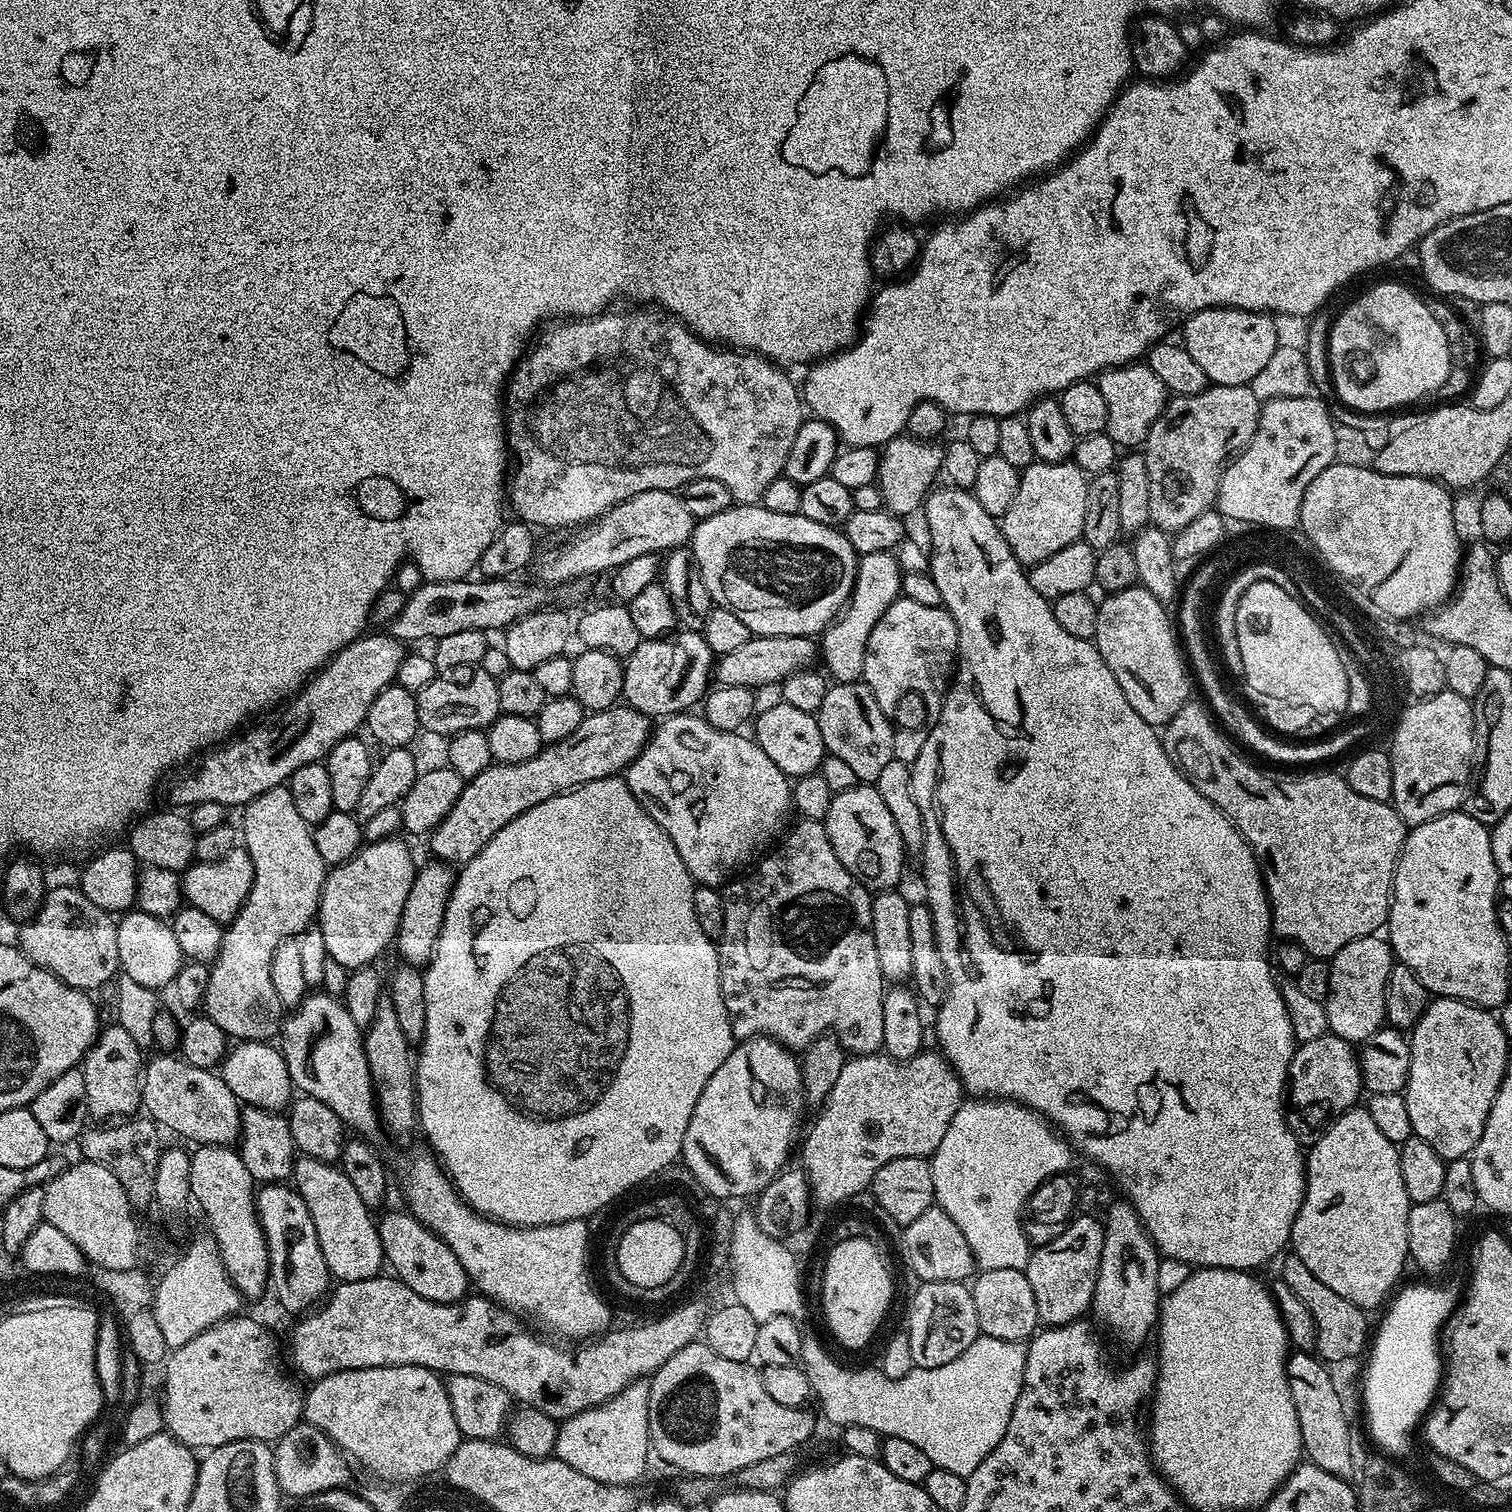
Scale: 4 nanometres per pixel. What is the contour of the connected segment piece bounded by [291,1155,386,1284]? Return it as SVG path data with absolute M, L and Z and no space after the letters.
M301 1155L295 1161L291 1179L296 1191L306 1202L306 1210L310 1210L310 1218L314 1218L318 1246L322 1246L322 1258L326 1258L329 1273L345 1284L381 1275L386 1261L376 1229L377 1221L344 1171L327 1160Z

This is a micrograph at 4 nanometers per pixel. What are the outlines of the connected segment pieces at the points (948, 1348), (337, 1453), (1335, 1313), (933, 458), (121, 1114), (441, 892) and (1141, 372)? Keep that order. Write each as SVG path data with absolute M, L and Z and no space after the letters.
M924 1282L919 1287L908 1304L906 1325L912 1363L918 1368L946 1366L981 1335L971 1287L964 1282Z
M307 1422L296 1424L274 1444L274 1474L285 1497L309 1498L319 1492L343 1489L348 1483L348 1464L343 1452L318 1426Z
M1288 1254L1283 1257L1283 1260L1284 1265L1278 1272L1279 1279L1284 1280L1286 1286L1306 1304L1310 1314L1313 1315L1314 1326L1317 1327L1315 1351L1318 1353L1319 1359L1325 1362L1352 1360L1360 1351L1364 1352L1370 1340L1368 1320L1364 1317L1367 1316L1365 1309L1342 1298L1342 1294L1334 1294L1334 1290L1330 1290L1330 1286L1322 1286L1322 1282L1318 1282L1318 1278L1314 1278L1314 1274L1310 1274L1310 1269L1306 1267L1306 1262L1302 1262L1302 1258L1298 1258L1295 1254Z
M901 434L883 445L878 456L876 474L883 507L893 516L908 518L911 512L919 513L922 505L933 491L944 467L944 450L939 443L930 440L915 440L914 437Z
M117 1022L108 1028L101 1027L97 1038L82 1061L82 1071L86 1082L84 1102L89 1113L100 1118L128 1118L135 1108L141 1107L140 1082L142 1079L142 1050L134 1038Z
M431 862L417 871L414 882L410 886L410 894L406 894L406 906L400 915L400 925L394 941L395 951L400 951L399 959L413 966L427 965L436 948L438 934L442 930L442 918L446 914L446 906L450 903L450 894L454 890L454 872L447 863Z
M1133 362L1123 368L1109 368L1099 373L1098 383L1102 390L1102 399L1106 401L1106 431L1109 438L1124 450L1143 445L1150 434L1150 426L1154 426L1170 399L1162 378L1158 378L1158 374L1154 374L1147 363Z

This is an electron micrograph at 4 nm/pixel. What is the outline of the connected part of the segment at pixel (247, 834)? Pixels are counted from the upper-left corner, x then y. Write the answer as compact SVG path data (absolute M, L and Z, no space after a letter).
M287 787L266 790L266 794L243 805L242 812L242 847L250 854L250 862L254 862L254 880L242 910L233 918L232 923L224 928L220 953L211 961L208 969L202 1012L233 1041L268 1042L279 1037L282 1031L280 996L276 993L275 982L272 981L272 959L275 958L283 940L291 941L299 937L300 933L306 931L317 919L326 866L322 862L322 854L318 854L314 846L312 828L302 818L302 814L298 814L298 809L294 807L294 798L290 798Z

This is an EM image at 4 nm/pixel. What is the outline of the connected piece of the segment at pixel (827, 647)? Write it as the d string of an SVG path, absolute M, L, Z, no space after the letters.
M891 551L875 552L860 556L856 565L856 581L848 607L838 619L824 629L818 640L818 652L822 664L828 667L827 675L842 684L855 684L863 677L866 646L870 642L870 630L878 626L878 618L886 614L888 607L901 595L902 571L897 557Z

